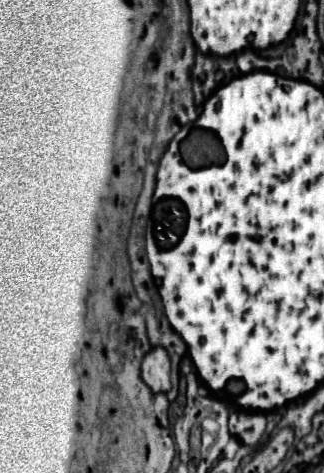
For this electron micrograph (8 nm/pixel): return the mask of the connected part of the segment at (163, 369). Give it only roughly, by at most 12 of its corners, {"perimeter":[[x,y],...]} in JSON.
{"perimeter":[[163,347],[145,355],[141,377],[153,393],[167,393],[171,361]]}

